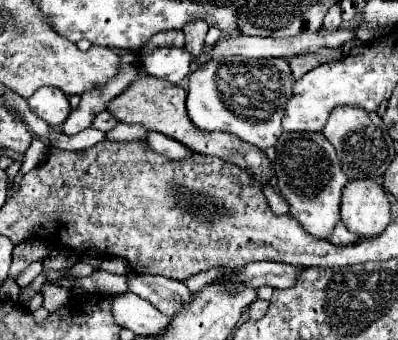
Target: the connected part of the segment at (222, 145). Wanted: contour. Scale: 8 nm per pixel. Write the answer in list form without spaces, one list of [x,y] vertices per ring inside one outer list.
[[[140,74],[128,86],[126,92],[122,92],[118,98],[114,98],[108,104],[108,112],[112,112],[112,116],[120,122],[148,126],[148,130],[166,134],[166,136],[174,138],[176,142],[184,144],[186,148],[190,148],[192,152],[198,152],[202,156],[216,156],[216,158],[224,160],[226,164],[234,164],[242,170],[248,170],[248,174],[252,174],[252,178],[256,178],[256,182],[260,182],[260,184],[270,182],[270,172],[272,172],[270,170],[270,160],[264,152],[260,152],[260,148],[242,142],[234,134],[228,134],[228,132],[222,132],[222,130],[204,132],[204,130],[194,126],[194,122],[186,114],[186,90],[182,86],[172,86],[170,82],[164,82],[160,78]]]

